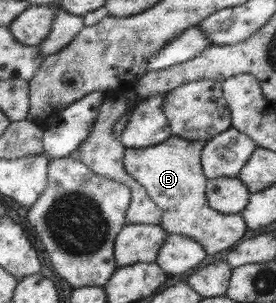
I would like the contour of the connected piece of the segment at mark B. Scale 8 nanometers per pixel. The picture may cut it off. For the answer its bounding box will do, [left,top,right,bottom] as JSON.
[124,136,247,255]

